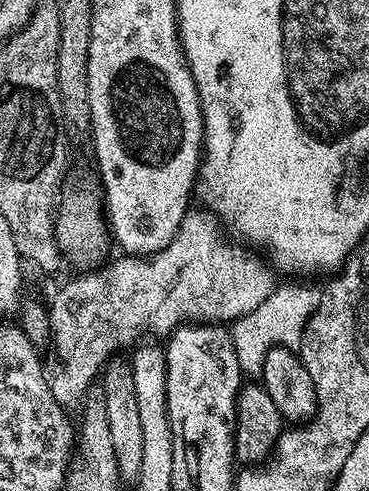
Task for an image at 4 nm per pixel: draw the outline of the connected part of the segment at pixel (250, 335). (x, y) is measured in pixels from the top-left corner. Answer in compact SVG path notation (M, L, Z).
M309 281L285 282L287 283L278 284L273 293L253 313L236 319L230 326L231 340L237 351L239 369L246 376L262 374L269 349L280 346L298 350L303 341L307 323L320 304L322 288L319 285L311 285Z

